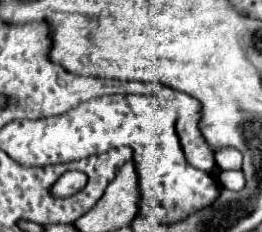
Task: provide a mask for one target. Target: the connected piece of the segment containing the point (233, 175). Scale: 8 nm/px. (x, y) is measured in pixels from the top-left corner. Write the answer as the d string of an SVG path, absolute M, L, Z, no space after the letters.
M222 171L218 181L222 183L222 187L230 189L230 191L238 191L244 187L244 175L242 171Z

